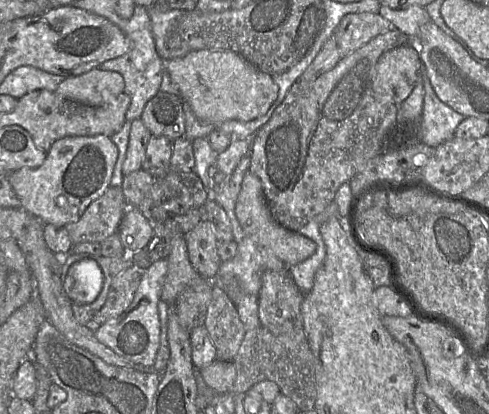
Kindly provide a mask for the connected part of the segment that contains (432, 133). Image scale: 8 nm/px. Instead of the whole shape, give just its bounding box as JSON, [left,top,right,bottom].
[415,61,465,148]

